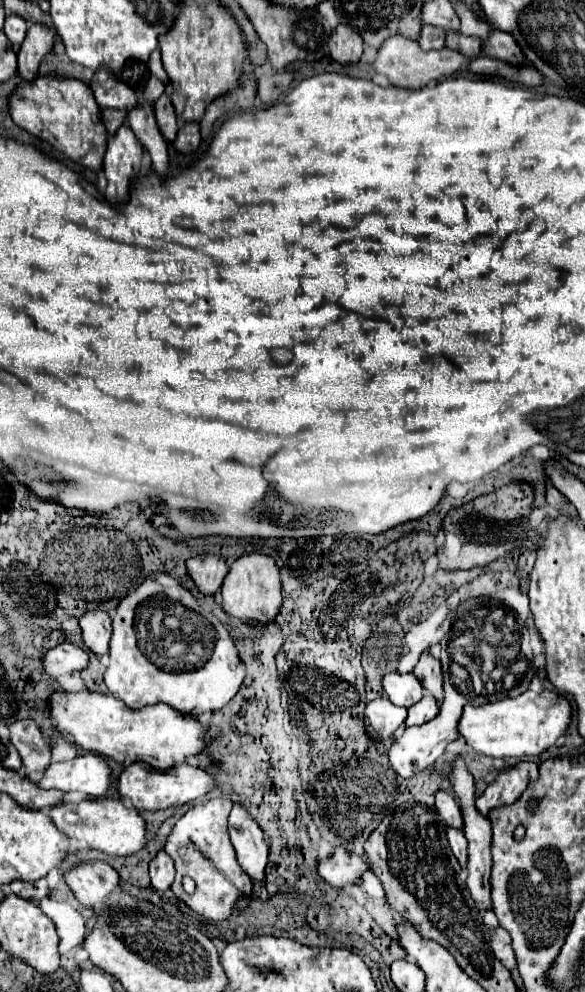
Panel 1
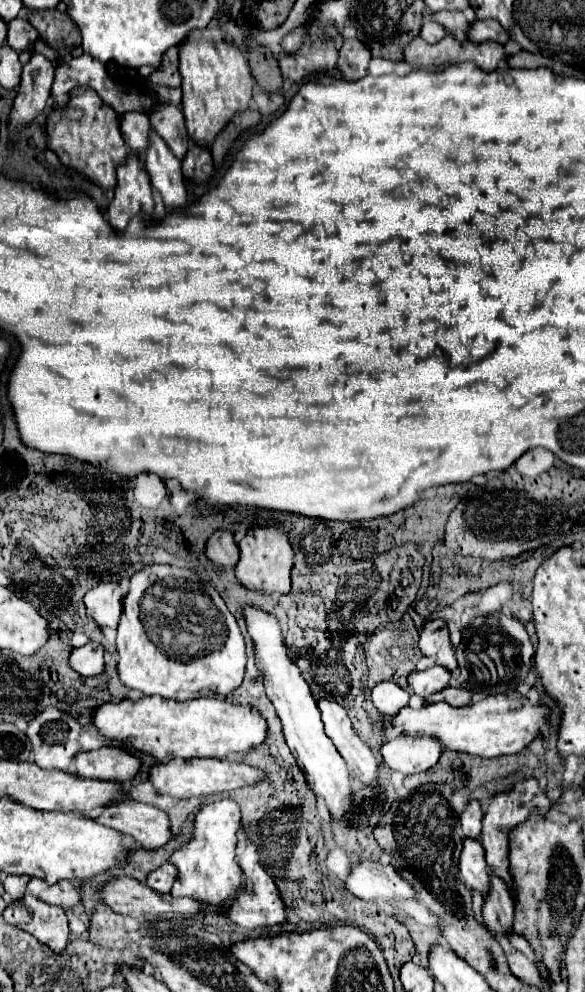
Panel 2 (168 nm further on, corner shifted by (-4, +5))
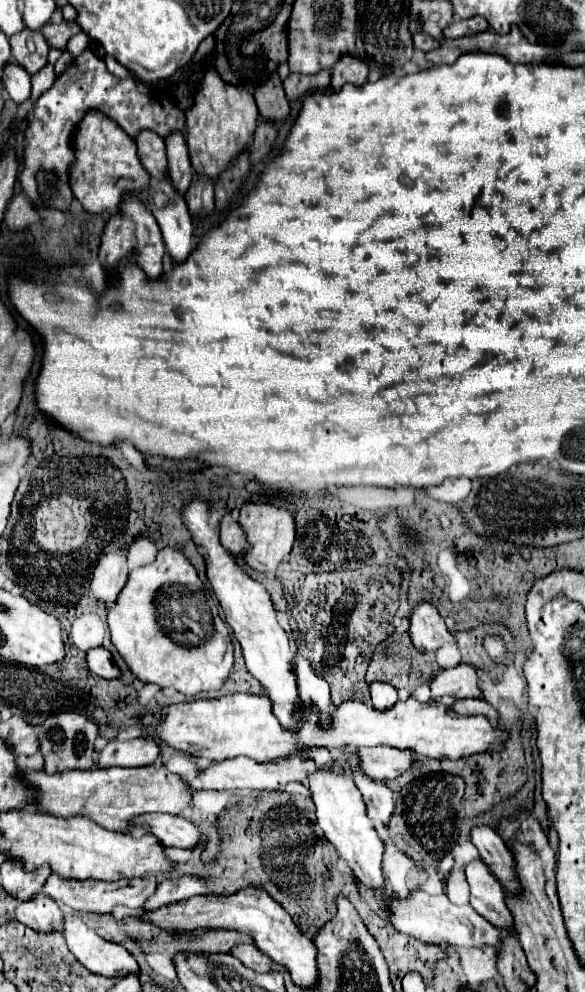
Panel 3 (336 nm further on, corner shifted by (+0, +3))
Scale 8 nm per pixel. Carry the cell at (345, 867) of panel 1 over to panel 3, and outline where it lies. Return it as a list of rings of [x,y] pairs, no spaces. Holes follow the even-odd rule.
[[[415,890],[407,900],[393,900],[391,904],[391,924],[395,930],[409,934],[425,944],[435,946],[463,946],[463,948],[483,948],[491,946],[499,950],[501,946],[501,930],[489,924],[483,916],[479,916],[471,906],[455,906],[445,894],[431,896],[425,890]]]

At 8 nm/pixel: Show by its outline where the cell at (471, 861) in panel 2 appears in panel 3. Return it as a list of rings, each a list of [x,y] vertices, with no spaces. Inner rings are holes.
[[[473,860],[467,864],[467,882],[471,886],[471,906],[475,912],[493,926],[515,934],[513,916],[505,902],[505,890],[501,882],[489,872],[485,862]]]

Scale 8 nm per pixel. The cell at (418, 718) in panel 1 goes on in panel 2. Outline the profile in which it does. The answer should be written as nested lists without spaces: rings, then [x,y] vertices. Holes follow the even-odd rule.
[[[449,686],[449,688],[443,688],[441,692],[437,692],[437,694],[429,696],[429,698],[427,698],[427,704],[447,702],[447,704],[451,704],[451,706],[465,706],[465,704],[469,704],[469,702],[471,702],[471,698],[473,698],[473,694],[471,694],[469,690]]]

